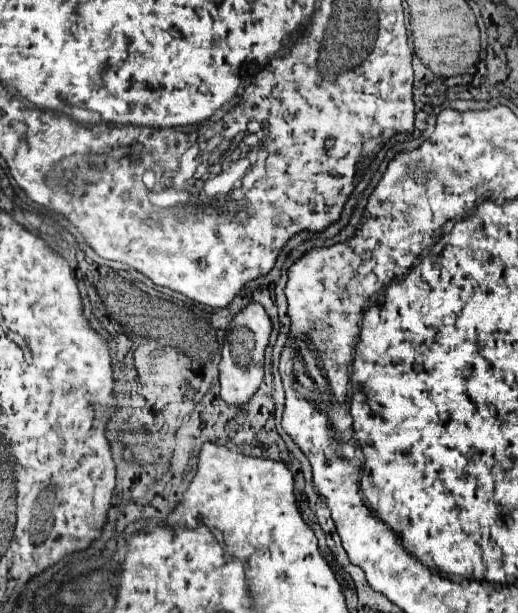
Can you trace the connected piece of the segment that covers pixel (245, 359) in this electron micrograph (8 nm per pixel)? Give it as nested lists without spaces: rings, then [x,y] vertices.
[[[249,302],[243,310],[239,310],[231,324],[227,326],[227,342],[223,346],[223,356],[219,364],[219,380],[221,380],[221,398],[231,406],[243,406],[251,394],[259,388],[263,380],[263,354],[271,336],[271,320],[261,304]]]

